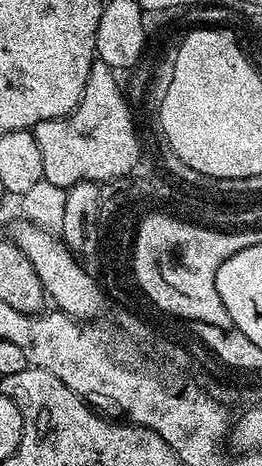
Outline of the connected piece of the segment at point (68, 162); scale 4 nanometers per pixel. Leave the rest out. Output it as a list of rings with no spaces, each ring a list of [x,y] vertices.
[[[96,59],[89,70],[89,78],[85,82],[85,90],[81,94],[81,102],[75,109],[61,118],[49,118],[34,128],[37,146],[41,146],[41,162],[43,163],[43,179],[53,182],[53,186],[64,190],[72,188],[86,180],[106,182],[126,177],[126,172],[139,160],[139,140],[137,130],[128,123],[128,113],[132,110],[124,89],[115,81],[116,69]]]

